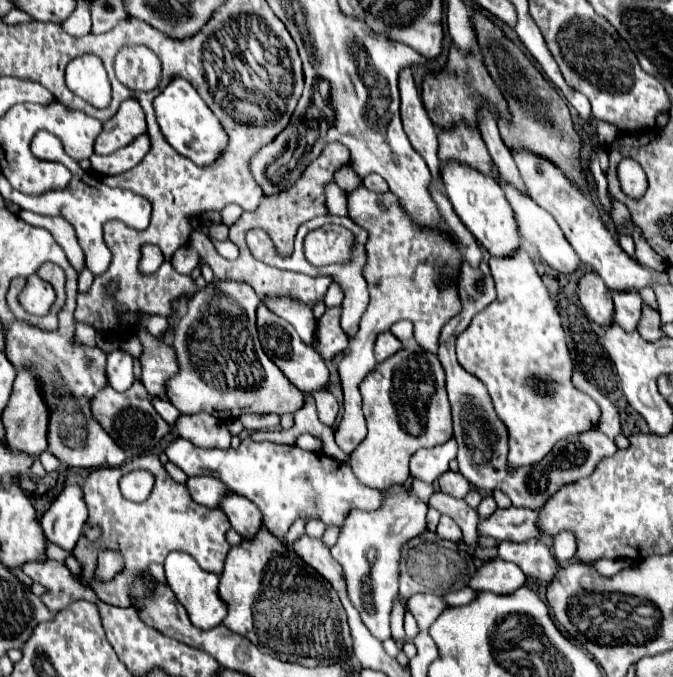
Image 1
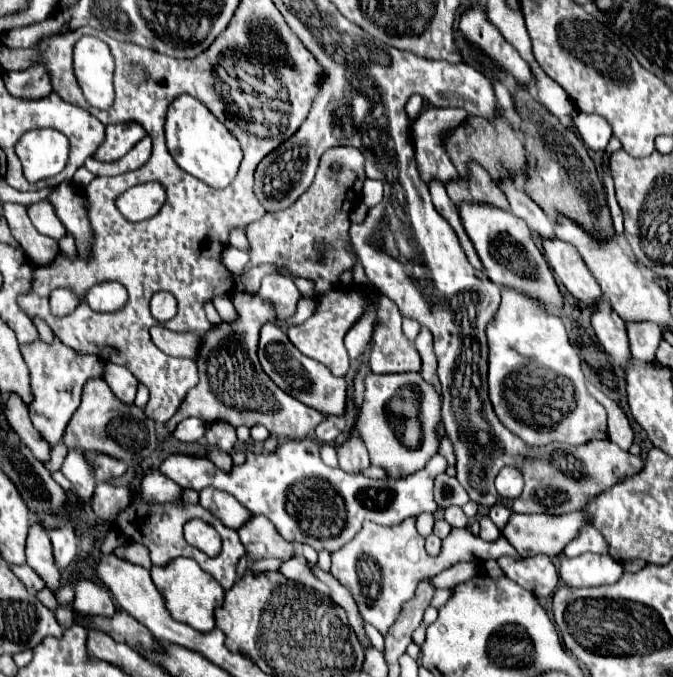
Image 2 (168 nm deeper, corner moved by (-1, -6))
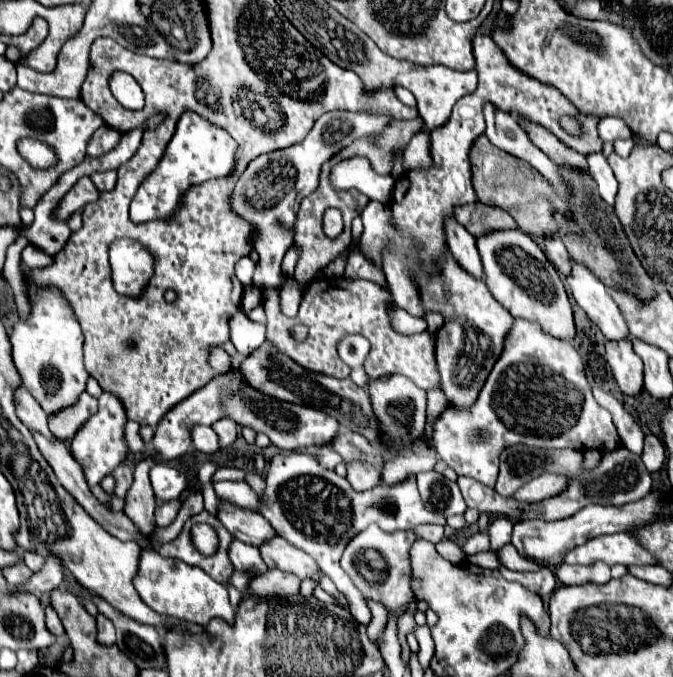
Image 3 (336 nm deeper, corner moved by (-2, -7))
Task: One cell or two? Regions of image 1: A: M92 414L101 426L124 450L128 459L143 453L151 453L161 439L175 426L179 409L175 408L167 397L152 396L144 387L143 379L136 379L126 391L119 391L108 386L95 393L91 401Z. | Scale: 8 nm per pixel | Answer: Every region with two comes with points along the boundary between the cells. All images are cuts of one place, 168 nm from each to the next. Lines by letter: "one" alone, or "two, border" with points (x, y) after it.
A: two, border (150, 398), (151, 405), (155, 411), (171, 426)

